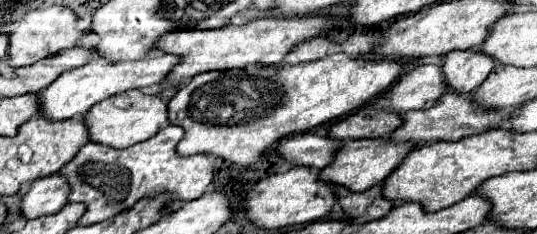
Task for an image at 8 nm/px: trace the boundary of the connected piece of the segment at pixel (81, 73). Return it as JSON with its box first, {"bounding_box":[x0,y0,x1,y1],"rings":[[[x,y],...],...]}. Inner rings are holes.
{"bounding_box":[39,53,179,121],"rings":[[[153,53],[139,61],[107,61],[101,57],[91,57],[87,65],[65,71],[43,93],[39,93],[39,105],[41,105],[39,115],[49,121],[81,119],[83,113],[87,113],[87,109],[95,105],[95,101],[103,101],[107,97],[113,97],[115,93],[123,93],[129,89],[139,89],[159,83],[161,79],[167,77],[167,73],[173,69],[177,61],[179,57],[167,53]]]}

